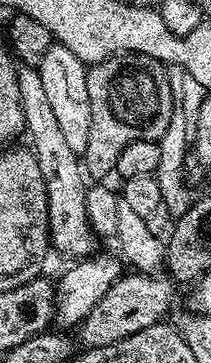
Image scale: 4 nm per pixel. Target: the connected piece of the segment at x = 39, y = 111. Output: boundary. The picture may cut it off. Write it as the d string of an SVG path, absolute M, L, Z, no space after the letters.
M21 64L16 70L18 91L22 91L22 111L26 126L26 137L29 137L31 148L42 167L42 179L46 183L48 196L48 236L53 250L69 253L72 259L91 257L97 252L98 238L90 219L86 215L86 177L82 172L81 158L70 151L66 138L54 120L54 111L46 100L46 91L42 84L39 68Z

